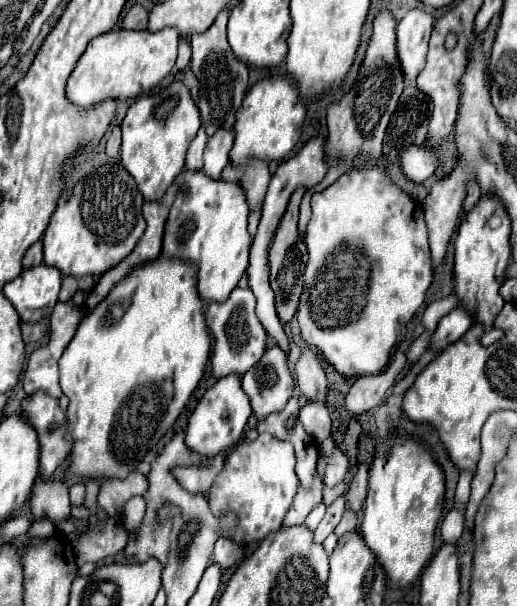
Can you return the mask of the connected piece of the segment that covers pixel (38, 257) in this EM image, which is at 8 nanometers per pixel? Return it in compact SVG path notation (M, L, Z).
M36 242L28 248L22 264L24 264L24 268L34 268L34 266L42 264L42 242Z

